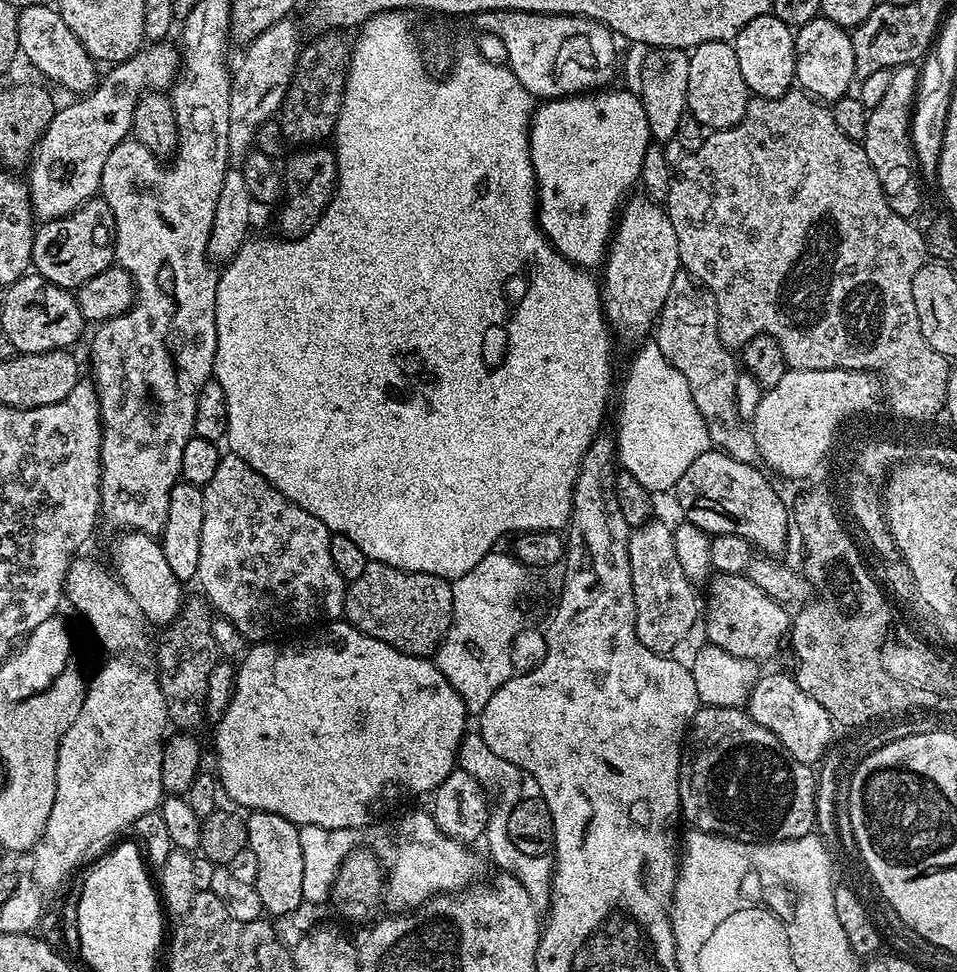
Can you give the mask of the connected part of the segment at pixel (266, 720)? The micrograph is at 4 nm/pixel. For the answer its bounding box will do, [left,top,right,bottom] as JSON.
[216,622,470,830]

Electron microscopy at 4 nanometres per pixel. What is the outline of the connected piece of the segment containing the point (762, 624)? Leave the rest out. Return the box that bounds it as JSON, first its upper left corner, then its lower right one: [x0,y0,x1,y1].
[702,572,790,662]

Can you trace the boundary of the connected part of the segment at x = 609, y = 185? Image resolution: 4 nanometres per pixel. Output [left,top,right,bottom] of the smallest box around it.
[528,90,653,270]

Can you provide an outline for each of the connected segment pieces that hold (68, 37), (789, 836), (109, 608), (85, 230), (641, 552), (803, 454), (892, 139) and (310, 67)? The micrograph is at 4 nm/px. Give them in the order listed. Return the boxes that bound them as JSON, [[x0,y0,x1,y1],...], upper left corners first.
[[18,2,98,94],[680,706,817,844],[64,559,147,654],[31,198,114,290],[628,522,702,654],[750,368,883,478],[863,64,922,217],[278,30,351,146]]

